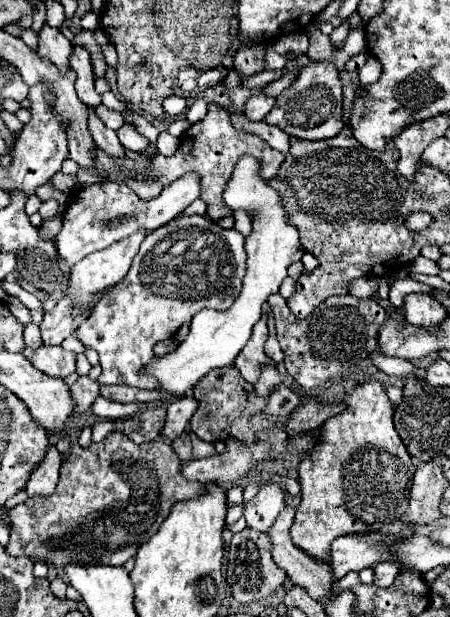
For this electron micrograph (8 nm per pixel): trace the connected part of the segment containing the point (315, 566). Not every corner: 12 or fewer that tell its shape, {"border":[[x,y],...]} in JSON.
{"border":[[294,506],[282,510],[268,536],[274,562],[314,600],[334,578],[290,540]]}

